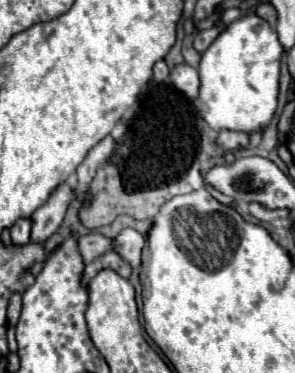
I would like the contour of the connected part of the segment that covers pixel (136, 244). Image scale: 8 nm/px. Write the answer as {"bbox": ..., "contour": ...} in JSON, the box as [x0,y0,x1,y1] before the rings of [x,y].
{"bbox":[115,229,145,269],"contour":[[[123,229],[115,237],[115,245],[119,245],[119,249],[117,249],[119,255],[123,259],[127,259],[133,269],[141,267],[141,253],[143,253],[143,245],[145,245],[145,237],[141,233],[137,233],[135,229]]]}

